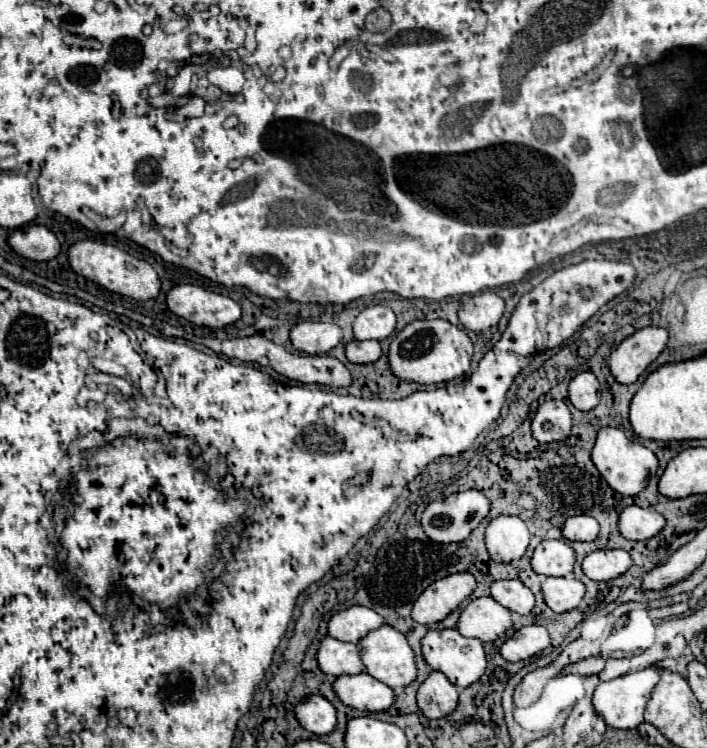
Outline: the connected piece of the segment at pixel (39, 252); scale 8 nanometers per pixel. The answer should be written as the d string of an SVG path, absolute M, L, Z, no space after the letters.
M31 224L15 230L9 236L9 246L17 254L31 260L51 260L61 252L61 244L57 236L49 228L39 224Z

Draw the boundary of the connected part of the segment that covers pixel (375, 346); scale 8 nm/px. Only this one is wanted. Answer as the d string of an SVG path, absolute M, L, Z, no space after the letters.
M353 340L347 344L347 358L353 364L371 364L377 362L381 358L383 350L381 350L381 342L379 340Z

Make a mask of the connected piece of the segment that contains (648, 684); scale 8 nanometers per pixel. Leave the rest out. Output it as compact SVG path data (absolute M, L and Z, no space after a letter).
M651 666L639 672L631 672L625 676L619 676L611 682L603 682L597 686L595 694L593 694L593 706L599 712L599 716L607 722L607 726L611 728L637 728L639 724L643 724L643 712L647 708L647 700L651 698L651 692L655 688L655 684L659 682L663 674L663 668L659 666Z

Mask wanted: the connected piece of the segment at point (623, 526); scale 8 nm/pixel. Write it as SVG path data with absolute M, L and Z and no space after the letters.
M629 506L619 514L619 530L627 540L649 540L665 526L665 518L653 508Z

